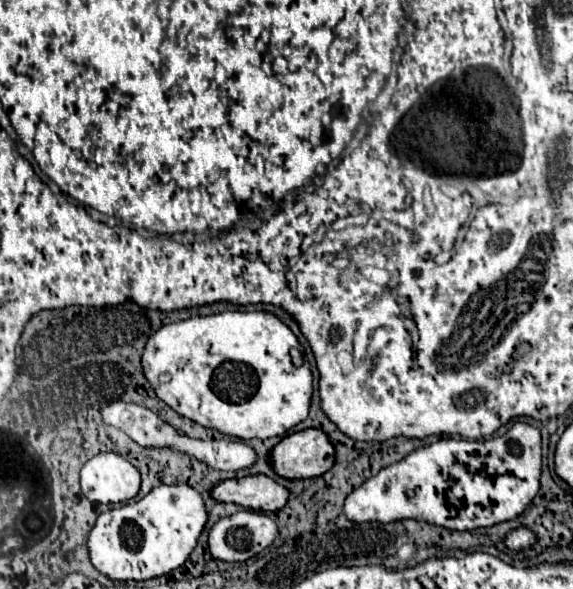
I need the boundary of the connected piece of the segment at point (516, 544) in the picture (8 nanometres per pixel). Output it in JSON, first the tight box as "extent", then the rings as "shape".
{"extent":[506,527,536,549],"shape":[[[518,527],[518,529],[514,529],[514,531],[510,531],[506,535],[506,545],[510,549],[524,549],[524,547],[534,545],[534,541],[536,541],[534,533],[528,531],[528,529],[524,529],[524,527]]]}

